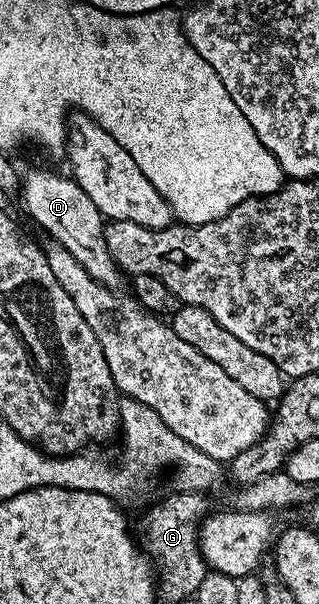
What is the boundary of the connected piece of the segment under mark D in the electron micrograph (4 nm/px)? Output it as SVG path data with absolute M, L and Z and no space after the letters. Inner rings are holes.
M34 170L28 174L25 173L21 183L20 200L23 200L29 216L38 224L37 227L60 240L64 248L76 258L78 264L84 266L84 270L88 271L92 278L96 278L106 288L117 289L120 286L118 284L122 278L122 271L107 249L104 217L93 205L92 198L80 189L73 177L64 174L62 176L48 170Z

